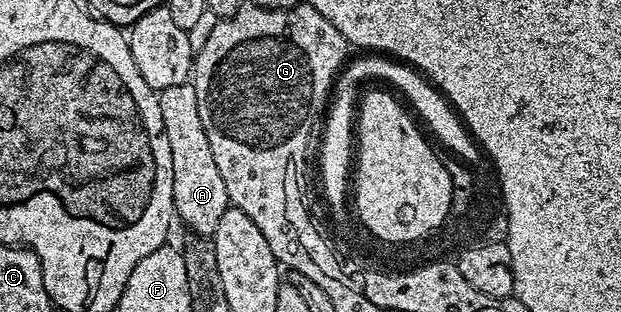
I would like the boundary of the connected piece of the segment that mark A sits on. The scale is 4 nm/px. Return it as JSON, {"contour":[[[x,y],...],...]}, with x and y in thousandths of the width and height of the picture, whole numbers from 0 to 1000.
{"contour":[[[301,263],[274,272],[274,285],[256,295],[254,314],[261,349],[262,433],[267,452],[274,452],[274,516],[280,529],[282,699],[288,712],[291,702],[309,753],[341,760],[370,654],[357,554],[351,554],[345,490],[338,490],[332,413],[325,413],[325,375],[319,365],[319,298],[308,263]]]}

